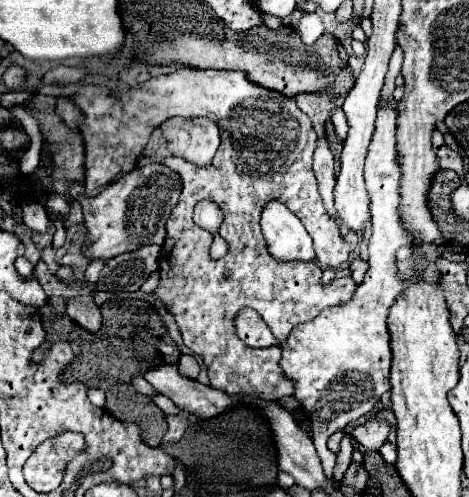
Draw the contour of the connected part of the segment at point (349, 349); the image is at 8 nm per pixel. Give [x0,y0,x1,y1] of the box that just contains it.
[281,100,409,478]

